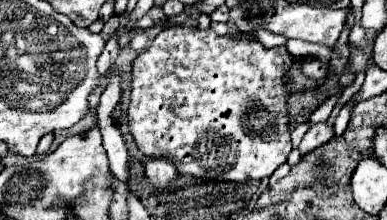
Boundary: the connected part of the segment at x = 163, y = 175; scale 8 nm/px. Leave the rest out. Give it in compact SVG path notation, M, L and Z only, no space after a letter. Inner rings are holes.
M148 159L146 165L146 177L156 189L166 189L174 179L178 177L176 167L168 159Z

